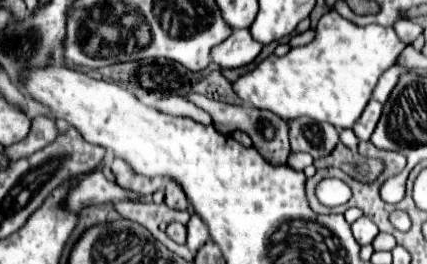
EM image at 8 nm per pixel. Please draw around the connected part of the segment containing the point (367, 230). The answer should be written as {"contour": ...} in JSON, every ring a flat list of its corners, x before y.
{"contour":[[369,217,357,219,357,221,351,225,351,231,353,231,353,237,355,237,355,241,357,241,359,245,369,245,369,243,377,237,377,233,379,233,377,225,375,225]]}

